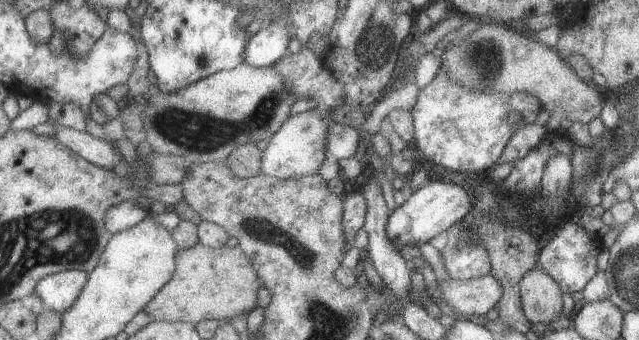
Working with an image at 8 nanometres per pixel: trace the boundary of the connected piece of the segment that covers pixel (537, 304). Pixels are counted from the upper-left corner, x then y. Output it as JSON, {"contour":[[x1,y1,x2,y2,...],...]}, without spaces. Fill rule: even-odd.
{"contour":[[538,266,522,275,518,283,520,306,532,324,549,324,562,317,561,290]]}

